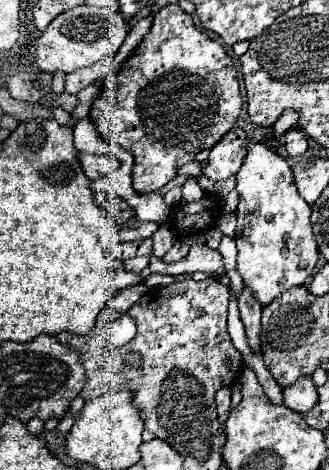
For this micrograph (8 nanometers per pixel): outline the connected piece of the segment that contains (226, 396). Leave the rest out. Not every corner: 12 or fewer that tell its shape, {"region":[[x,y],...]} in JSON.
{"region":[[228,387],[216,393],[218,417],[224,423],[230,409]]}

